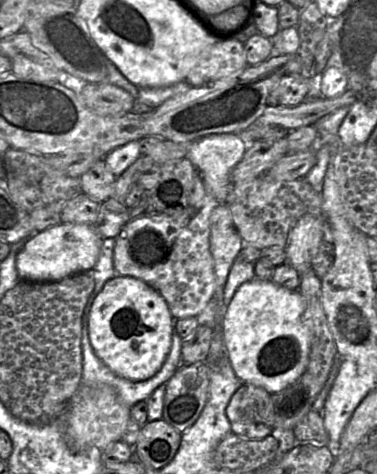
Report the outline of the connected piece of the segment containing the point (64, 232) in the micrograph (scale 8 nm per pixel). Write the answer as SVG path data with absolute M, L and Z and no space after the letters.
M59 223L28 238L16 256L20 279L31 282L54 282L70 275L93 269L103 238L92 225Z

